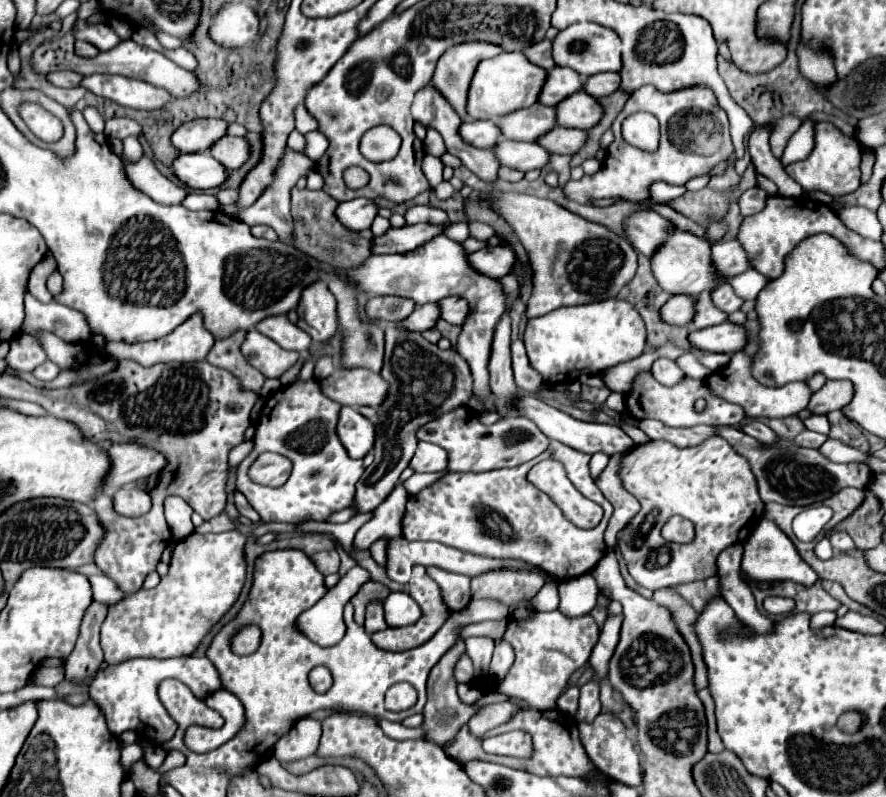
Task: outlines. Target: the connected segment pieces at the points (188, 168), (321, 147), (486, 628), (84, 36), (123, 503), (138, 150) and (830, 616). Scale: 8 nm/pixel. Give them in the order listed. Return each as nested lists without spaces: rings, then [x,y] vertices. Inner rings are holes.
[[[209,152],[181,154],[177,158],[177,164],[173,164],[173,172],[193,190],[217,188],[229,178],[229,170]]]
[[[309,132],[309,134],[305,134],[305,138],[307,138],[305,156],[309,156],[311,160],[319,160],[325,154],[327,146],[329,146],[327,136],[323,132]]]
[[[507,618],[505,620],[491,620],[491,622],[481,622],[481,624],[471,624],[469,628],[463,628],[461,636],[463,640],[469,638],[469,636],[489,636],[493,640],[501,640],[505,630],[507,630]]]
[[[77,20],[73,28],[75,40],[85,40],[97,46],[101,52],[107,52],[109,48],[115,48],[121,40],[109,24],[87,24],[85,20]]]
[[[125,486],[115,494],[115,508],[123,516],[143,516],[151,510],[151,496],[147,490]]]
[[[135,136],[125,138],[125,140],[123,140],[123,146],[125,146],[125,156],[127,156],[129,160],[137,160],[137,156],[143,154],[143,148],[141,148],[141,144],[139,144],[139,140],[137,140]]]
[[[823,611],[817,614],[814,614],[811,618],[811,627],[812,628],[822,628],[825,626],[832,626],[837,619],[835,612]]]

